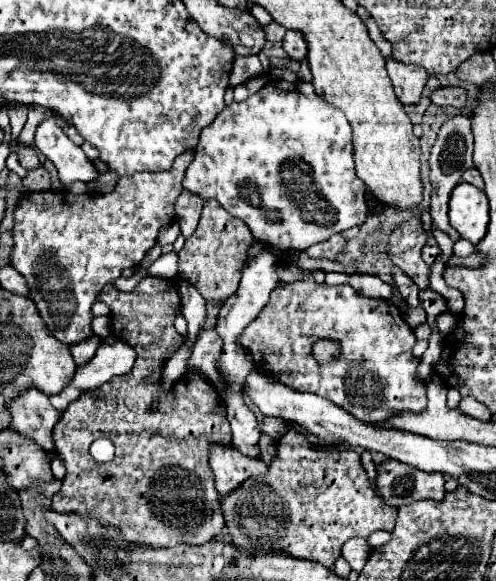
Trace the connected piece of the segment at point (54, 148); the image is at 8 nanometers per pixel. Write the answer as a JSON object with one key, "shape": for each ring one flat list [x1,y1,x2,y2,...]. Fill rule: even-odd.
{"shape":[[51,118,43,120,35,132,35,148,55,164,63,188,69,188,73,182,95,180,99,172,93,168,85,152,75,146,61,126]]}

